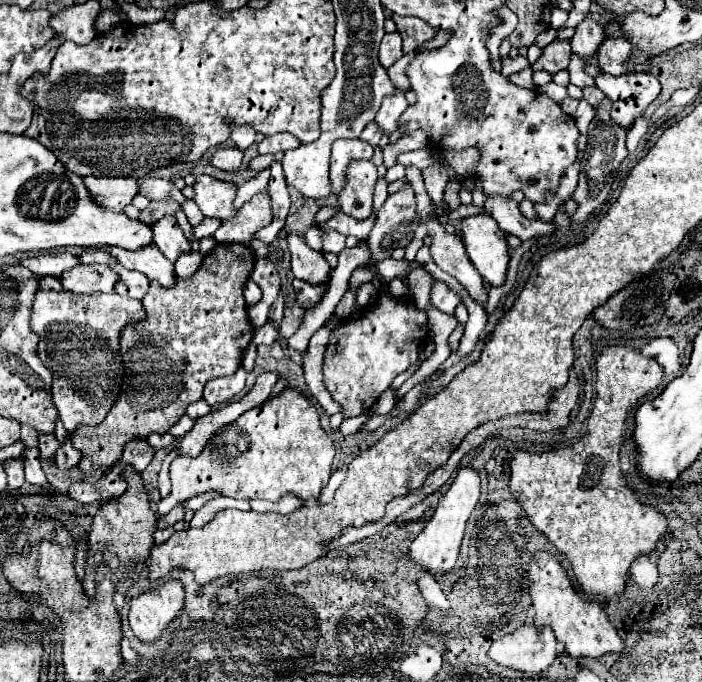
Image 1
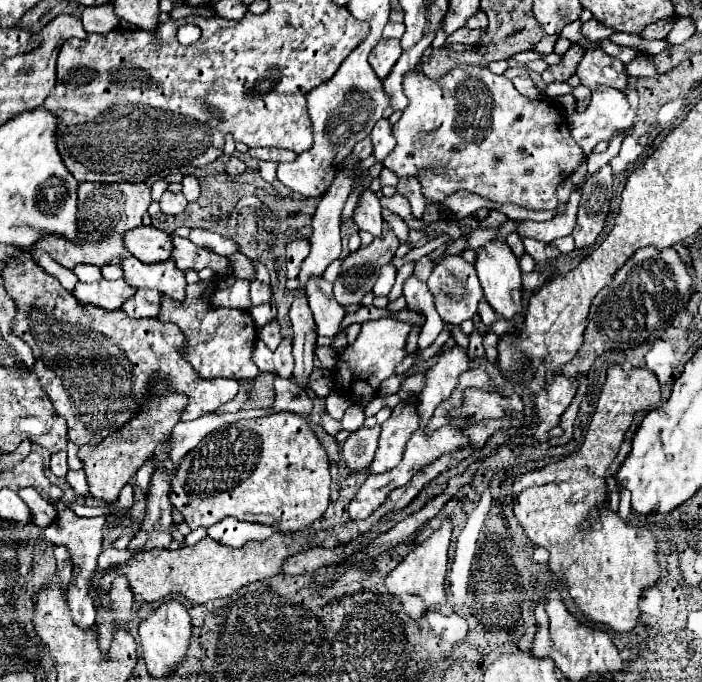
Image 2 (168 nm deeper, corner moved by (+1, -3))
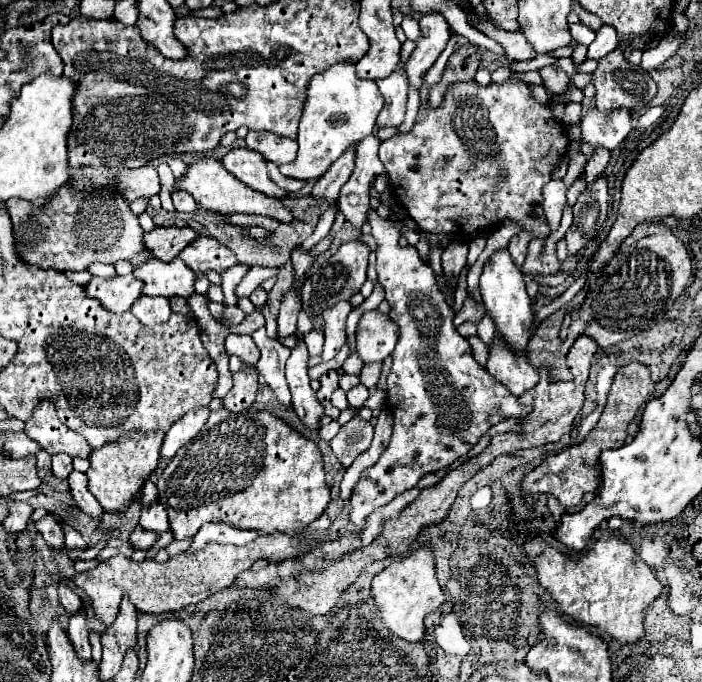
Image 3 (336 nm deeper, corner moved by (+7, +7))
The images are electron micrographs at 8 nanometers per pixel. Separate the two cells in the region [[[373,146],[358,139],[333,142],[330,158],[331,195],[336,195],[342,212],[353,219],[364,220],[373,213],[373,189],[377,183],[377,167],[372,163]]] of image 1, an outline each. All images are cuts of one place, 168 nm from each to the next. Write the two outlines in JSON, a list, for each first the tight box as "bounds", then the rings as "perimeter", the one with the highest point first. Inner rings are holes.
[{"bounds":[330,139,373,196],"perimeter":[[[338,139],[333,142],[330,158],[331,195],[338,196],[346,184],[347,169],[350,163],[372,159],[373,146],[358,139]]]},{"bounds":[337,160,377,220],"perimeter":[[[371,160],[350,163],[344,190],[337,196],[345,215],[358,220],[370,217],[373,213],[373,189],[377,183],[377,173],[377,167]]]}]

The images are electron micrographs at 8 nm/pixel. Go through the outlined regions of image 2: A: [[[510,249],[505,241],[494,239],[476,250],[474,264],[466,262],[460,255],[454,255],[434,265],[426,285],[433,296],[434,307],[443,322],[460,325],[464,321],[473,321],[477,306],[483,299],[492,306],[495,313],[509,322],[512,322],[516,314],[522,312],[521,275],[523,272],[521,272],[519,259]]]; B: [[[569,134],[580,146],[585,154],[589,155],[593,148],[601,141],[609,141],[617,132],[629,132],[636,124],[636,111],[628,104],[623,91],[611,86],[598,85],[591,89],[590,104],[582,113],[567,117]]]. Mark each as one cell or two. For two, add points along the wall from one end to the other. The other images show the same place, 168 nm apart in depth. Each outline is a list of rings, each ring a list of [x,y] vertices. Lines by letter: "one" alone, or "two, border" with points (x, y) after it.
A: two, border (474, 264), (479, 281), (484, 298)
B: one

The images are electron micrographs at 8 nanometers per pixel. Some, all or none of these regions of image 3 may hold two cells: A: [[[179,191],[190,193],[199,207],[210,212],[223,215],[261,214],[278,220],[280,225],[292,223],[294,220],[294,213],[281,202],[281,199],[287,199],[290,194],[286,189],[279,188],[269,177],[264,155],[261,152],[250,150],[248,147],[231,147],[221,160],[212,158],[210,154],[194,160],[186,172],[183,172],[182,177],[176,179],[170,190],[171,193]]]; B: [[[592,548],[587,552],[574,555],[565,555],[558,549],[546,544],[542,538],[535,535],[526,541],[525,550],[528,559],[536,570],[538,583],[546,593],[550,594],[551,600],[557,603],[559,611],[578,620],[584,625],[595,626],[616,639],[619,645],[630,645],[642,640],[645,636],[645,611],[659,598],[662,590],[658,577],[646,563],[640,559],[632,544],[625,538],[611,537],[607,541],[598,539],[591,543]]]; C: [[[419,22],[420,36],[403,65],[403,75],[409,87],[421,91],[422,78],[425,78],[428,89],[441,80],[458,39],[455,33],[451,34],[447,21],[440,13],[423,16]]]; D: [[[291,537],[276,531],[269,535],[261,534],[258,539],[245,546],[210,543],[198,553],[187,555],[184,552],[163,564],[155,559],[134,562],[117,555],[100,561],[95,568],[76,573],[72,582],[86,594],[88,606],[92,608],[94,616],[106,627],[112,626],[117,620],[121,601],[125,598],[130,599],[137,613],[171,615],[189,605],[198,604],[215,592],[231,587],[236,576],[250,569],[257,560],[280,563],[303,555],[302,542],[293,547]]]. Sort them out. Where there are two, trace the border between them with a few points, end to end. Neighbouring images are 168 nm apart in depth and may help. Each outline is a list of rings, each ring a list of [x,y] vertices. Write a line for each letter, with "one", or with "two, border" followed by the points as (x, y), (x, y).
A: two, border (221, 160), (221, 163), (246, 185), (280, 199)
B: one
C: two, border (451, 34), (437, 56), (424, 77)
D: one

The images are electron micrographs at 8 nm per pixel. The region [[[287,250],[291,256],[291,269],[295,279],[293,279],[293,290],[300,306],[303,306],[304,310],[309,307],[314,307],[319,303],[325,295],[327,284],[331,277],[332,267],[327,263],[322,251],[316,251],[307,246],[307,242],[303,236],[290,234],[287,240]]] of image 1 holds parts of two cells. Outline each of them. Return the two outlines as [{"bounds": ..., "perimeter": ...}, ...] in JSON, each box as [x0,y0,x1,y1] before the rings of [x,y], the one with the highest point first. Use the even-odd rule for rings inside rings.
[{"bounds":[286,234,332,286],"perimeter":[[[297,234],[288,235],[286,243],[294,277],[314,286],[327,285],[332,267],[327,263],[324,253],[311,249],[307,246],[305,238]]]},{"bounds":[292,278,328,310],"perimeter":[[[296,278],[292,282],[297,302],[299,302],[300,306],[303,306],[304,310],[319,303],[328,288],[327,285],[314,286]]]}]

